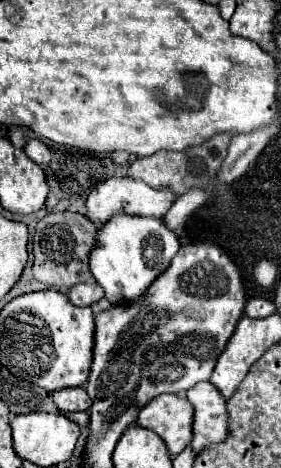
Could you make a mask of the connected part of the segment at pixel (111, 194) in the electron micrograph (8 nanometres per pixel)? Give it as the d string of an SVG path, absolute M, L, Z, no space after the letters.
M111 177L105 183L101 183L99 187L95 187L91 191L91 195L87 197L87 219L93 221L95 225L105 223L111 215L125 211L125 213L137 213L137 215L155 215L155 217L163 217L173 201L177 199L175 193L169 193L169 189L153 189L149 185L145 185L145 181L141 179L133 179L133 177Z

